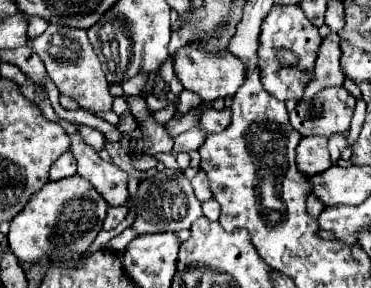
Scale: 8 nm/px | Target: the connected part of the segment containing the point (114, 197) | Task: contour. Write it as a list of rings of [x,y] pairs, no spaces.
[[[60,120],[60,124],[70,134],[70,152],[78,160],[78,176],[86,178],[110,206],[128,206],[128,174],[118,166],[104,162],[90,146],[86,146],[72,122]]]

